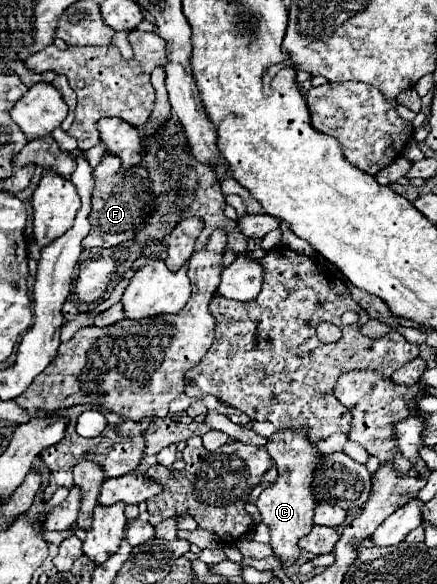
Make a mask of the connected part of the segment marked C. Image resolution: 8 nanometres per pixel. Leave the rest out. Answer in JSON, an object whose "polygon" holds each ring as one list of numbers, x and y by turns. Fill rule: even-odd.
{"polygon":[[277,431,269,437,267,441,267,451,273,457,277,469,279,469,279,477,275,481,273,487,265,489,259,499,257,499,257,509,261,513,261,521,269,527,269,535,271,541,269,545,273,547,273,555,279,557,283,567,291,567,299,555,299,539,309,535,311,527,313,527,313,509,315,509,315,497,313,497,313,465,317,465,317,457,319,451,313,447,313,443,307,441,305,431]]}

